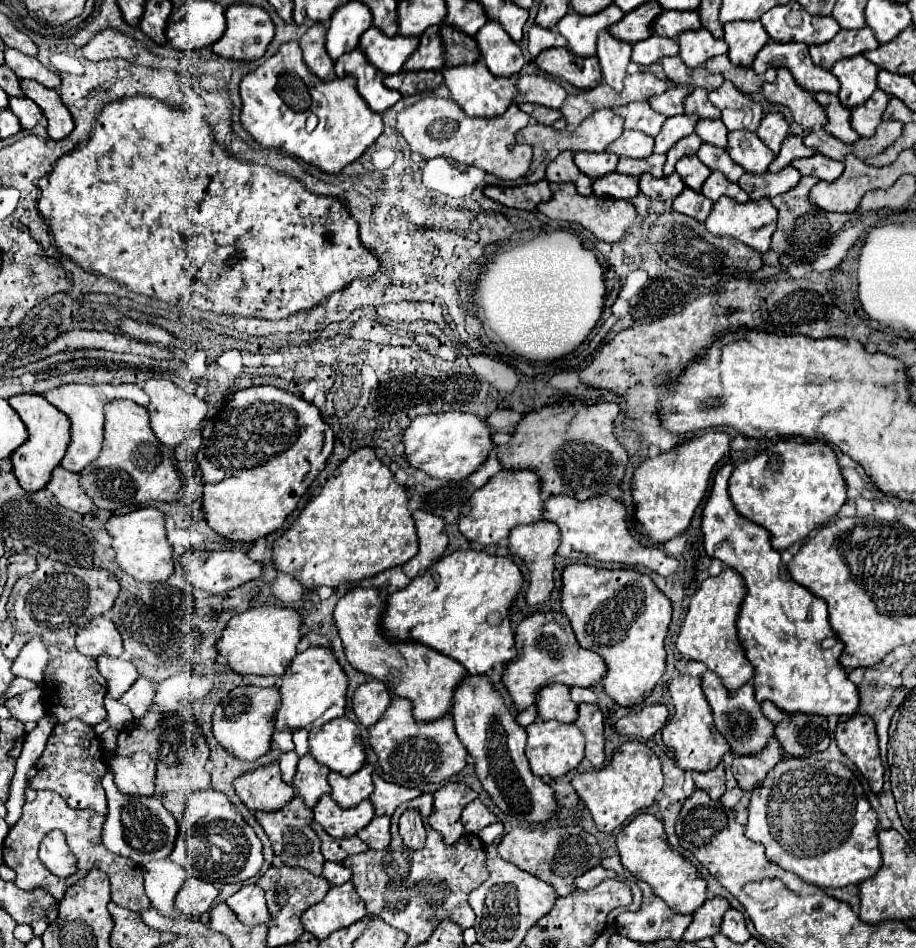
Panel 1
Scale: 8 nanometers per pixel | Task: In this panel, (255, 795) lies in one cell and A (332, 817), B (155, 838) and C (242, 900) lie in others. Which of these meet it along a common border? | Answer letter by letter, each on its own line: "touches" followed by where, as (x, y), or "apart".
A: apart
B: apart
C: apart

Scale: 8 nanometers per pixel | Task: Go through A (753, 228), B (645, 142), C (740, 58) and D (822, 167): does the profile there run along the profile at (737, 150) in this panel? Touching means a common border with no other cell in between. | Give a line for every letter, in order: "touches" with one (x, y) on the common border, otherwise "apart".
A: apart
B: apart
C: apart
D: apart

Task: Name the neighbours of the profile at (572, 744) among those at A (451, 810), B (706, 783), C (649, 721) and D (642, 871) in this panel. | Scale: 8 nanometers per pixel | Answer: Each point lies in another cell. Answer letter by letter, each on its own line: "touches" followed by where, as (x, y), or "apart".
A: apart
B: apart
C: apart
D: apart

